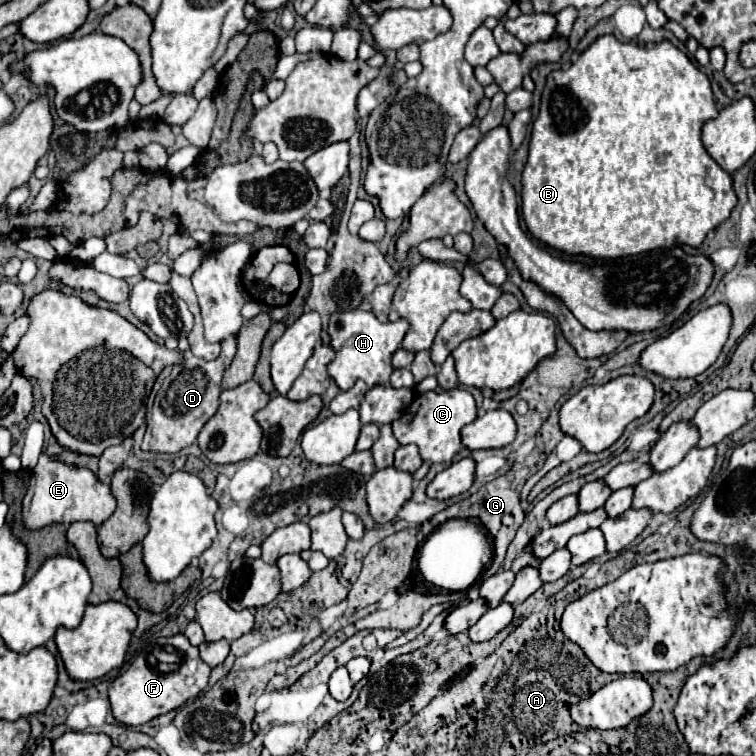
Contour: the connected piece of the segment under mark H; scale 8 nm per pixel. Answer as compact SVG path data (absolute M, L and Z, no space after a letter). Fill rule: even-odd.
M337 310L329 318L329 336L331 336L331 348L335 350L333 362L327 366L329 376L337 382L341 390L349 390L357 380L363 380L369 388L375 384L387 384L389 376L393 372L391 366L391 356L395 350L401 346L401 340L405 332L409 330L407 320L397 320L397 322L379 322L373 312L365 310Z

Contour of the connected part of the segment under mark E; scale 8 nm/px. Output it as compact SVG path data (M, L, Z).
M41 454L37 466L31 470L27 494L23 498L23 524L29 530L39 530L49 524L93 522L101 526L115 512L115 496L107 484L101 484L91 470L55 462Z

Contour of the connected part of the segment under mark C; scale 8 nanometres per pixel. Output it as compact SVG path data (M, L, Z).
M453 388L447 392L423 392L411 402L411 408L393 422L399 444L415 444L425 462L451 462L461 450L461 428L477 418L477 406L469 390Z

